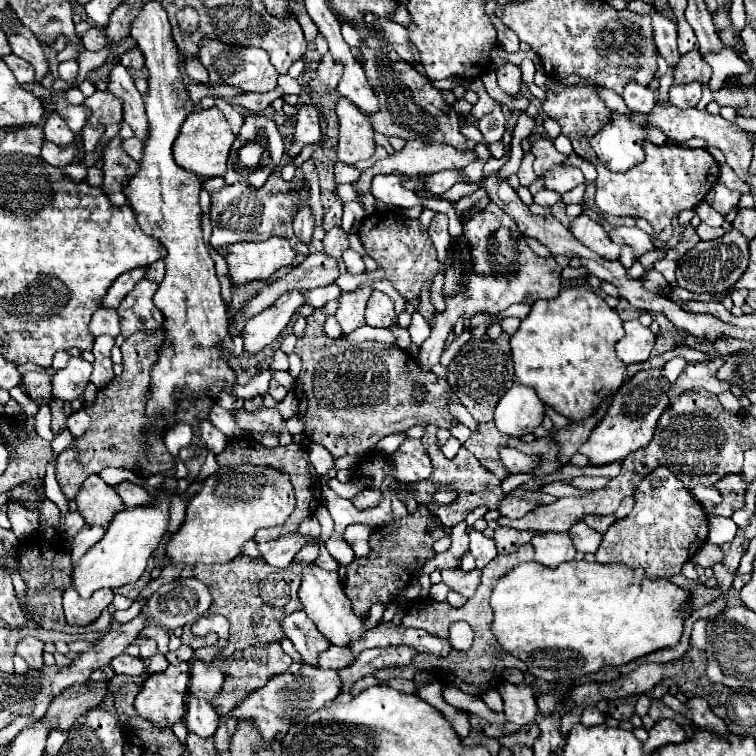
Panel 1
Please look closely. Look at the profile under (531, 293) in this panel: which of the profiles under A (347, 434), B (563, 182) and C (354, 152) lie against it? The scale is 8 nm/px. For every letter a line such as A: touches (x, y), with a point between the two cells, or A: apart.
A: touches (421, 368)
B: apart
C: apart

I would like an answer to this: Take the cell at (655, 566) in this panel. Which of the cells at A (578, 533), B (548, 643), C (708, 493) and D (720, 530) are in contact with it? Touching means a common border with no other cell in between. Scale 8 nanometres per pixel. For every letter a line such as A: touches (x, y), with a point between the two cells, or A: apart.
A: touches (600, 544)
B: touches (632, 569)
C: touches (694, 497)
D: touches (708, 529)

